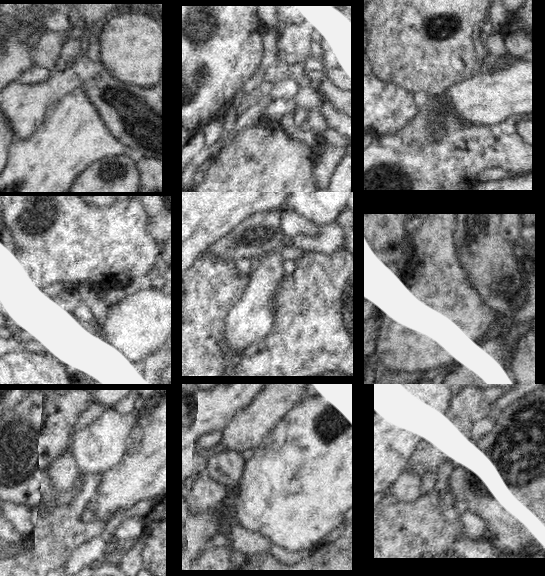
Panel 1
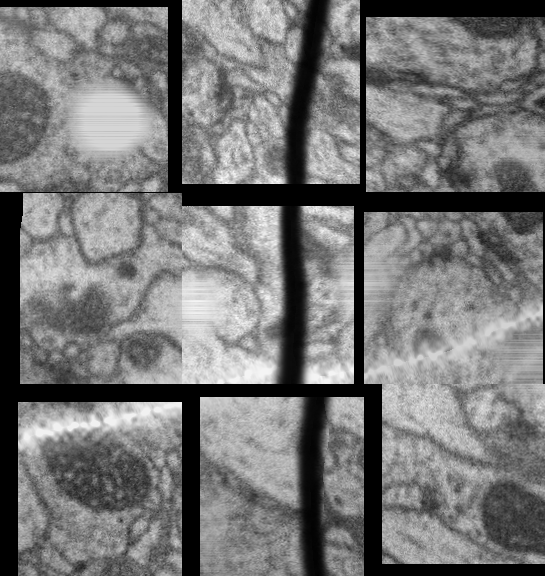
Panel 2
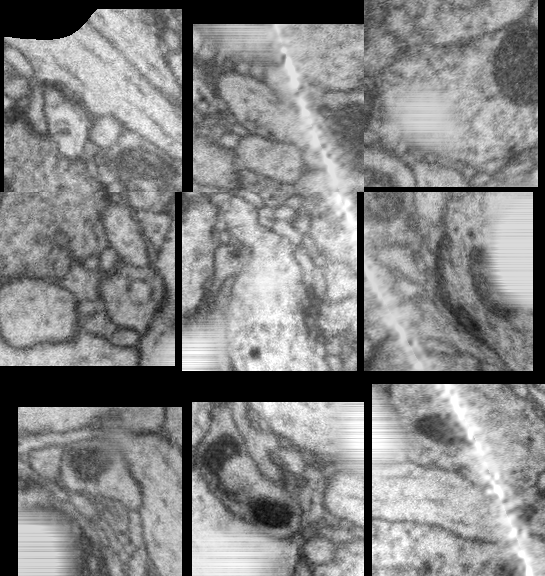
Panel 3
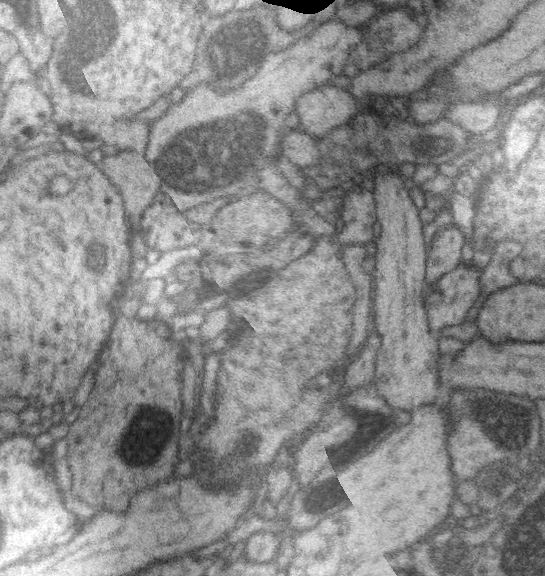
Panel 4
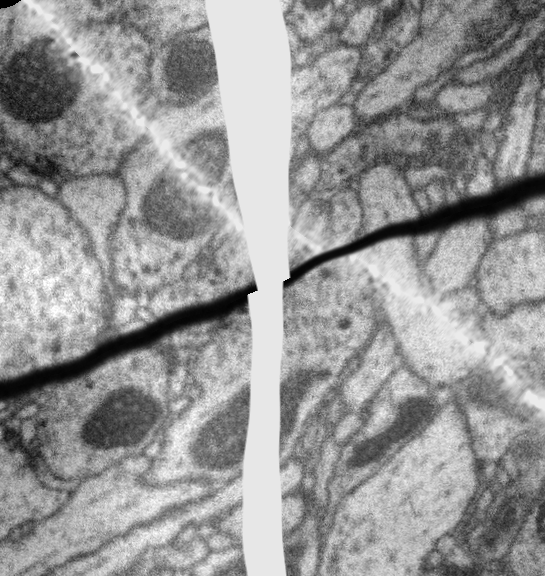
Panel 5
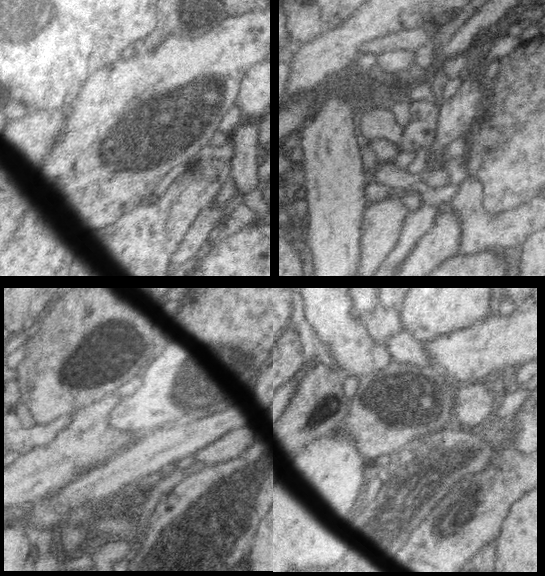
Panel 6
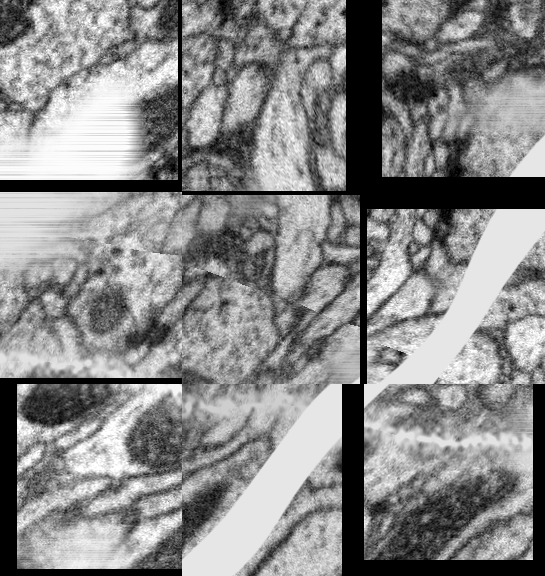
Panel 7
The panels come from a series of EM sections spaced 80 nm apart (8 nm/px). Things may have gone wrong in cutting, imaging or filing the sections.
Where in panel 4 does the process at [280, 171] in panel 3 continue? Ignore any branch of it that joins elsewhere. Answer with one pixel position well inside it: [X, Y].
[329, 106]

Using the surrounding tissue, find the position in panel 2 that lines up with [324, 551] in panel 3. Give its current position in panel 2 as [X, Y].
[333, 463]

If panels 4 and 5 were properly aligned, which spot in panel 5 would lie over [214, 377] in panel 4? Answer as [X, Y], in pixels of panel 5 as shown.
[211, 368]

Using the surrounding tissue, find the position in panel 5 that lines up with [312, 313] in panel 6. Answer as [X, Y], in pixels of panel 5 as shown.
[400, 317]

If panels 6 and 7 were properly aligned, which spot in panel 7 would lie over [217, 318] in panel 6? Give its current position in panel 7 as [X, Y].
[193, 355]

